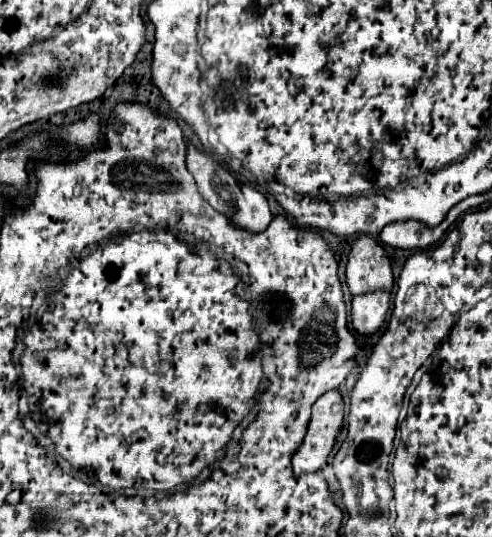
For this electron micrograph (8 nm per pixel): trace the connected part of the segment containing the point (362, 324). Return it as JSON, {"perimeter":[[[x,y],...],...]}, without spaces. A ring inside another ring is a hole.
{"perimeter":[[[371,291],[369,295],[355,295],[351,307],[351,321],[359,333],[375,333],[385,321],[391,295],[387,291]]]}

